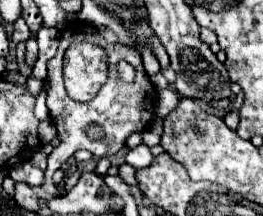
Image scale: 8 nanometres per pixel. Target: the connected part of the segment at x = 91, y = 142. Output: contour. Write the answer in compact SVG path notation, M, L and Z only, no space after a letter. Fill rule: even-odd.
M75 25L71 29L71 35L69 35L69 29L63 33L61 37L61 43L59 43L59 49L57 49L57 55L49 61L47 65L47 81L49 81L49 95L47 95L47 107L49 107L49 113L51 113L51 119L59 131L59 137L61 137L61 143L53 149L53 153L49 155L49 165L45 169L45 181L43 181L43 191L47 191L49 195L63 195L67 193L61 185L55 185L51 181L53 173L57 169L61 169L69 155L73 155L77 149L87 149L91 151L93 155L115 155L123 145L125 145L125 139L131 135L131 133L141 133L147 123L153 121L155 117L155 85L151 83L151 79L147 77L145 69L143 69L143 63L141 63L141 55L137 49L127 49L125 45L109 45L97 31L91 33L91 25ZM75 41L93 41L97 45L101 45L107 53L109 53L109 79L107 83L101 87L101 91L97 93L97 97L89 103L75 103L67 91L65 91L65 85L63 83L62 65L65 51L71 43ZM125 59L127 63L131 63L135 67L135 81L133 83L125 83L117 77L117 63Z

